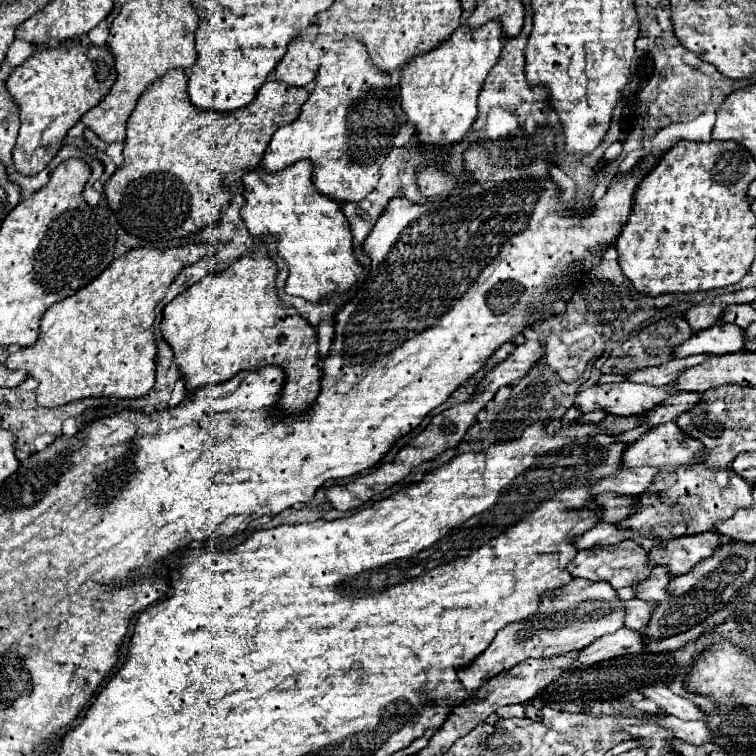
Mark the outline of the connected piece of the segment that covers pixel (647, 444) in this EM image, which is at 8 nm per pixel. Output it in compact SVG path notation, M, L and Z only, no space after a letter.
M664 423L632 441L622 455L624 467L670 469L694 465L702 455L700 441L686 437L676 423Z

